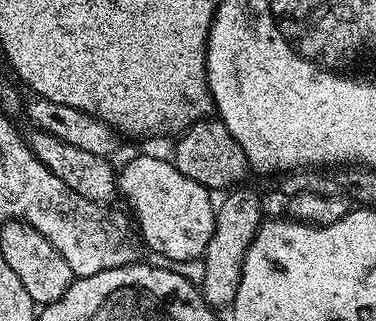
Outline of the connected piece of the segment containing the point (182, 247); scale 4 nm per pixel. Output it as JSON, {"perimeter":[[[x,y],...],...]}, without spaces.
{"perimeter":[[[140,154],[118,170],[118,190],[128,197],[132,205],[134,222],[140,225],[144,242],[156,254],[169,263],[203,259],[204,249],[210,244],[210,236],[216,223],[216,206],[213,195],[198,180],[182,176],[167,157],[155,158],[152,154]]]}

